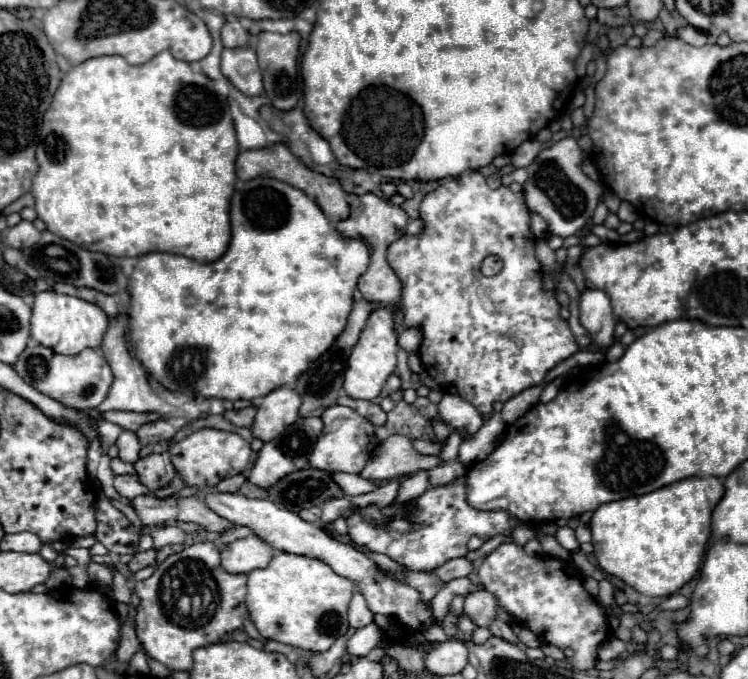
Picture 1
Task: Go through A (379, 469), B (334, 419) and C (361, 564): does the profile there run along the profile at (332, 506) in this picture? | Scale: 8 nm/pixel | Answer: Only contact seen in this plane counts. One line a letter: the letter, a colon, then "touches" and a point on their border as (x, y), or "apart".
A: apart
B: apart
C: touches (323, 529)

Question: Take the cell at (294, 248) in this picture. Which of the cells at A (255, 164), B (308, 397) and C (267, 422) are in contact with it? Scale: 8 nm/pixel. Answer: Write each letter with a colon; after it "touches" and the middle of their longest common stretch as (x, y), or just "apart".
A: touches (297, 188)
B: touches (329, 347)
C: touches (273, 390)

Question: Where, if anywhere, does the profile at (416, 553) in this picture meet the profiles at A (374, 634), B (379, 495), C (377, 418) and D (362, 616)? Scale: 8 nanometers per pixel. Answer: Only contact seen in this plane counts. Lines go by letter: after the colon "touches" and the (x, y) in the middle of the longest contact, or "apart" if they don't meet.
A: apart
B: touches (373, 503)
C: apart
D: apart

